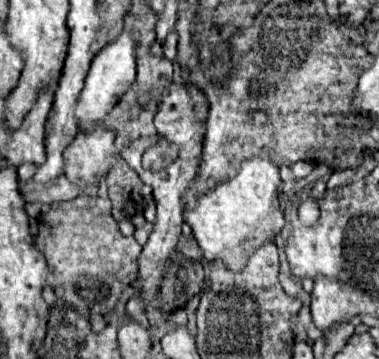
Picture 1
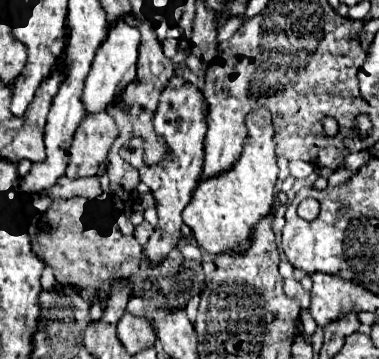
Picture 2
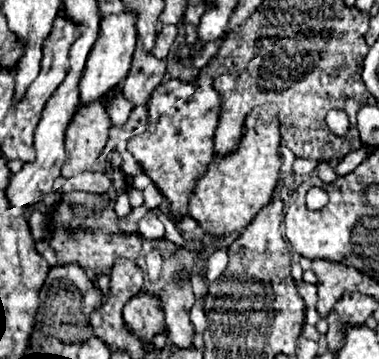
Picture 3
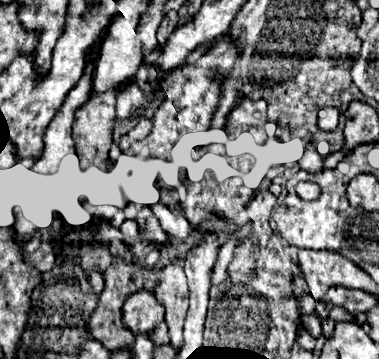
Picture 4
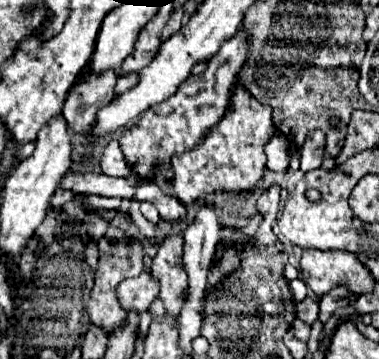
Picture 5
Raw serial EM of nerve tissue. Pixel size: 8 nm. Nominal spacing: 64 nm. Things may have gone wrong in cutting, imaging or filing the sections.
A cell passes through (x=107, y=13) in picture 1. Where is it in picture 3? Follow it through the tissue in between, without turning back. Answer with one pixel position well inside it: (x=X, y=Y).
(x=110, y=3)

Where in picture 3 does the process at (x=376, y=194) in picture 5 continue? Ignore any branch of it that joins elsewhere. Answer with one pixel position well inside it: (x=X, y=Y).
(x=376, y=197)

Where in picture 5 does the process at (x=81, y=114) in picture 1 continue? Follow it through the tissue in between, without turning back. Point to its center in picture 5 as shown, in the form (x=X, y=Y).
(x=116, y=42)

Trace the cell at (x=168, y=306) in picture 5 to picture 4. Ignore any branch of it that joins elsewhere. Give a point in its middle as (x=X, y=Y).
(x=173, y=293)

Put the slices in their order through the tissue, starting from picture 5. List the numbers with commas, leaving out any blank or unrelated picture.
5, 4, 3, 2, 1

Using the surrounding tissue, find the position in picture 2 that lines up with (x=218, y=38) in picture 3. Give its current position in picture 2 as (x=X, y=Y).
(x=224, y=34)

